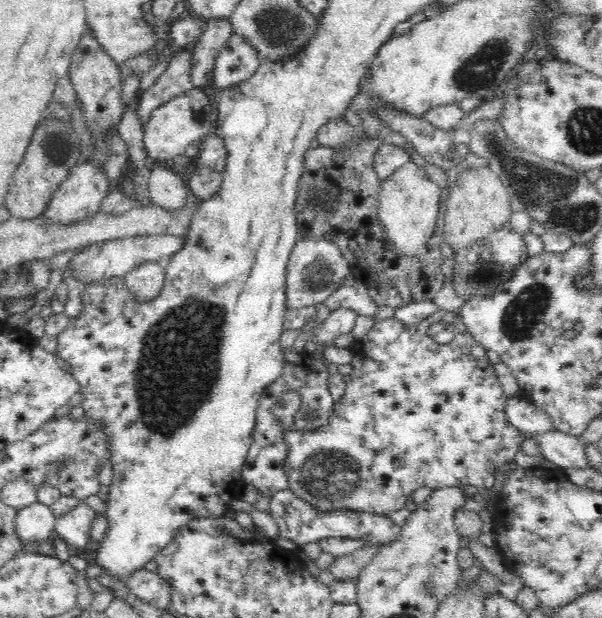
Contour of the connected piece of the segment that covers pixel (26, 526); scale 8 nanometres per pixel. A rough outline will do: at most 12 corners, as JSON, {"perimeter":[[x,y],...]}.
{"perimeter":[[47,503],[23,506],[16,517],[24,543],[48,541],[56,516]]}

